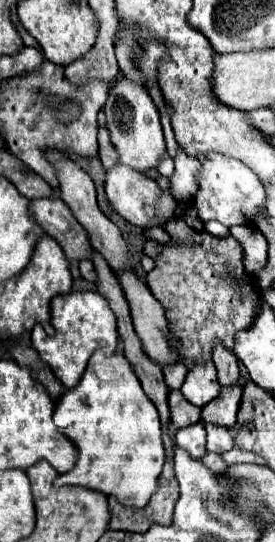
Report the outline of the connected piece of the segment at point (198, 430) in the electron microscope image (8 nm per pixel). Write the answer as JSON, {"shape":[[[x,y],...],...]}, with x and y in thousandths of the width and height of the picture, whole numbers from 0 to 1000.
{"shape":[[[716,779],[695,786],[651,790],[636,801],[636,815],[651,827],[680,830],[702,845],[716,845],[716,849],[738,845],[738,838],[753,834],[745,830],[745,782]]]}

